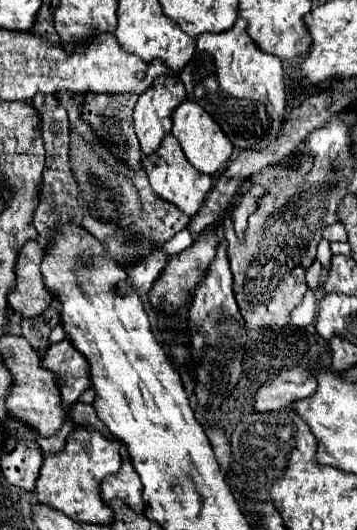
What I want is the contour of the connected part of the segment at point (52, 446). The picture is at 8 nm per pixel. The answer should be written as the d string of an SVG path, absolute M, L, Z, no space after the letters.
M67 417L67 420L60 431L53 437L43 438L37 435L37 443L43 451L43 456L46 458L49 455L54 455L55 453L61 451L61 449L65 446L66 438L73 428L74 426L72 420Z

